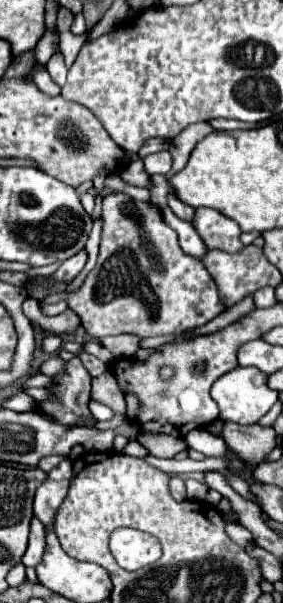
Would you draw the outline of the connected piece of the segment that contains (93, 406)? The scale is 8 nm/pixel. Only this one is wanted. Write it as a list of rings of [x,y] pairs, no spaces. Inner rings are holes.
[[[90,400],[88,407],[97,421],[108,421],[114,416],[110,408],[96,401]]]

